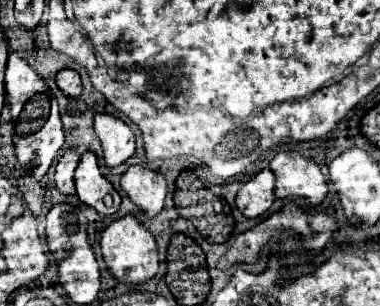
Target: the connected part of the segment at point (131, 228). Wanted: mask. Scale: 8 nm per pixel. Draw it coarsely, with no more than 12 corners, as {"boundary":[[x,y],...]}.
{"boundary":[[137,217],[113,221],[101,237],[111,275],[145,283],[157,275],[155,237]]}

